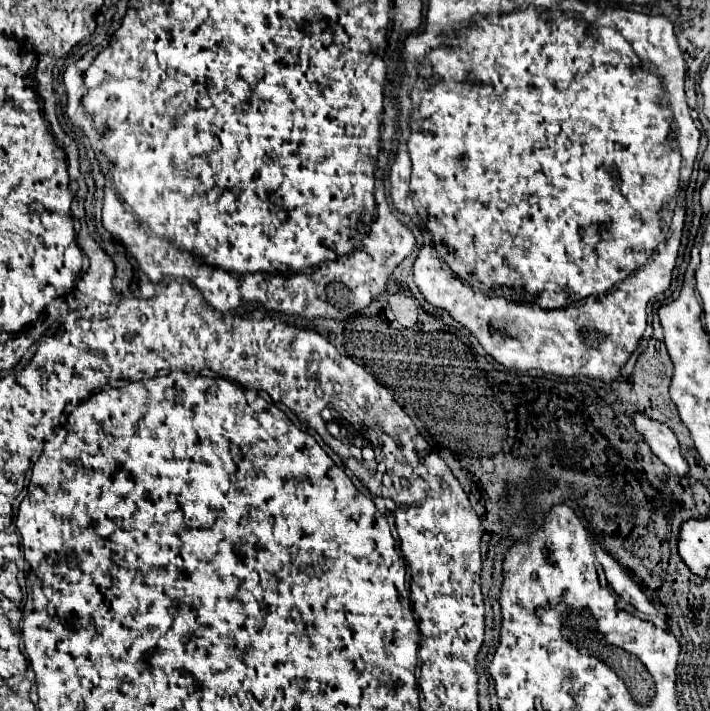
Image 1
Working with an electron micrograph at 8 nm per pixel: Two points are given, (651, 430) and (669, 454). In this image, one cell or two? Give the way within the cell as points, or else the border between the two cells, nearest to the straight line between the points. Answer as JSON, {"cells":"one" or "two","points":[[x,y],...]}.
{"cells":"one","points":[[656,443]]}

